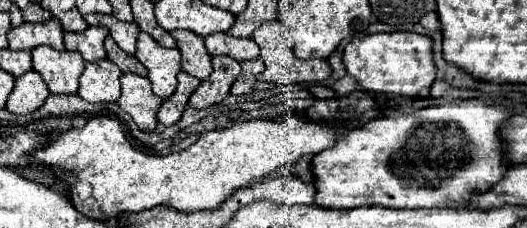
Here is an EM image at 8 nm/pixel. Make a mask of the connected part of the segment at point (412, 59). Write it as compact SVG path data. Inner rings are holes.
M413 31L377 33L347 43L343 51L343 63L351 77L361 89L373 93L391 93L401 97L427 97L435 81L435 61L433 61L433 39L429 35L419 35Z

